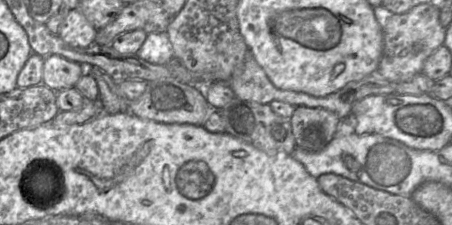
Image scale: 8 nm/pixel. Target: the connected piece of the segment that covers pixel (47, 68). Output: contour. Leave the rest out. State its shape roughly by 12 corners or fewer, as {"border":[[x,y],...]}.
{"border":[[59,55],[44,58],[42,83],[59,92],[85,72]]}

